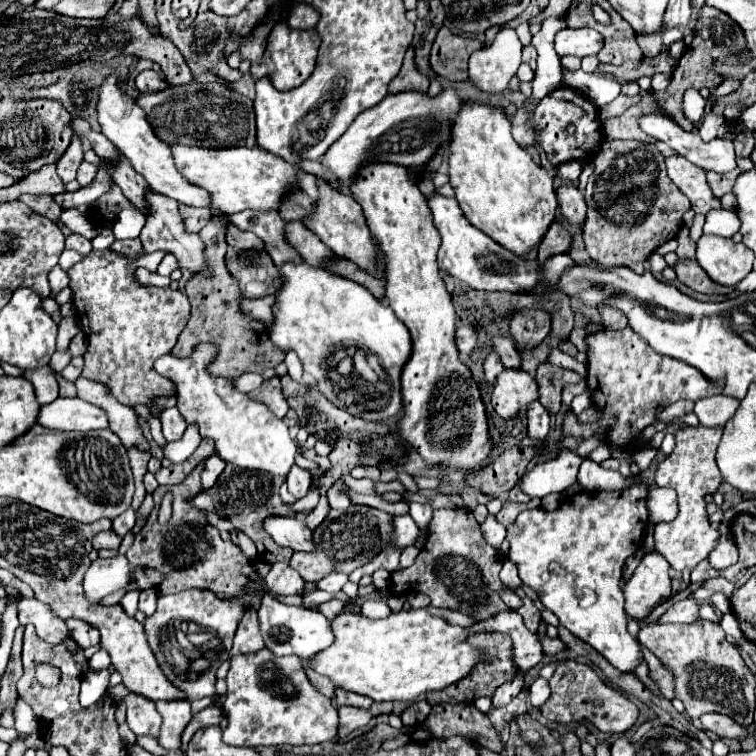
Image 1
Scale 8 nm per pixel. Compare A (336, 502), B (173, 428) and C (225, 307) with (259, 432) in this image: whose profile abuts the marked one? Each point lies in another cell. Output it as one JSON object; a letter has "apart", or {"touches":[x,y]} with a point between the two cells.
{"A":"apart","B":{"touches":[182,416]},"C":{"touches":[211,363]}}

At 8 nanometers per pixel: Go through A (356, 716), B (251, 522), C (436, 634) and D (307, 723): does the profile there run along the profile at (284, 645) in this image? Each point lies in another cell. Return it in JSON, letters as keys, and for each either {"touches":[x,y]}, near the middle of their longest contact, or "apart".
{"A":"apart","B":"apart","C":{"touches":[329,645]},"D":{"touches":[285,655]}}

